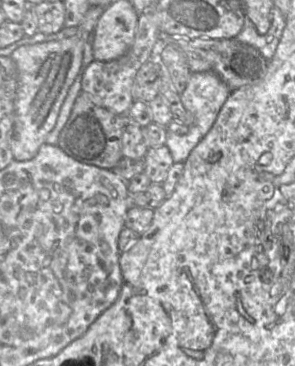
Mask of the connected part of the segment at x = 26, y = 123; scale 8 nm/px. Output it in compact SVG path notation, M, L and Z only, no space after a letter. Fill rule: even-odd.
M103 6L91 8L79 25L78 32L73 36L56 41L21 45L12 52L10 57L18 70L14 134L11 141L14 160L26 161L34 158L45 143L47 135L54 129L68 91L77 76L82 73L85 36L91 38L104 9Z

